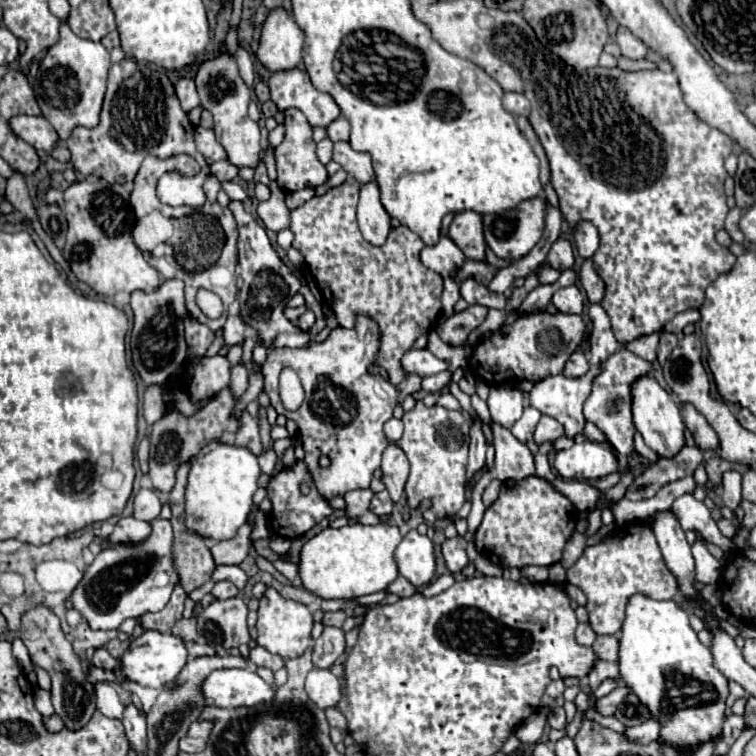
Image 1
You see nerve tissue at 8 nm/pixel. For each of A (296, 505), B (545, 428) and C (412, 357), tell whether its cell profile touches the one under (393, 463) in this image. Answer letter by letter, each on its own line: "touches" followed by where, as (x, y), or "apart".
A: apart
B: apart
C: apart

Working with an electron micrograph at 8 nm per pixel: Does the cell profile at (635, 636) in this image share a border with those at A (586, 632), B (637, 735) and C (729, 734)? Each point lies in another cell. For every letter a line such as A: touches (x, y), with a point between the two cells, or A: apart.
A: apart
B: touches (661, 725)
C: touches (721, 726)

